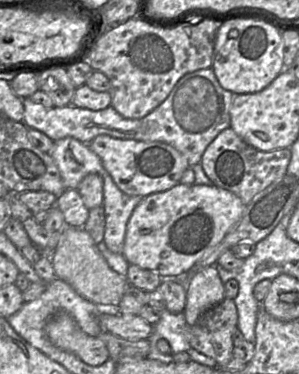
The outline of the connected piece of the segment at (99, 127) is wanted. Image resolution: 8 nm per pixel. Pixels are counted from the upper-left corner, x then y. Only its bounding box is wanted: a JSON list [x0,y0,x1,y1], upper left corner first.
[21,68,234,167]

